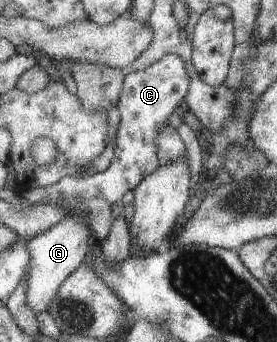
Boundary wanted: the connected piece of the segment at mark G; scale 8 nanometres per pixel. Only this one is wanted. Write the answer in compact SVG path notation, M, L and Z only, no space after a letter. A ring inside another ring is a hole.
M67 215L59 224L51 227L47 232L38 234L35 238L25 241L29 250L29 276L27 276L27 294L25 294L25 304L34 313L47 311L57 288L68 275L71 275L81 263L84 262L85 252L89 248L89 224L87 218Z

